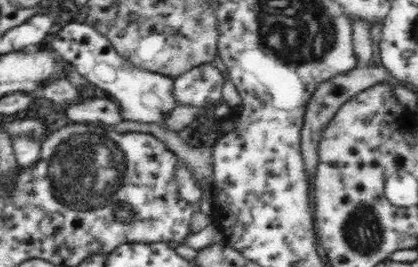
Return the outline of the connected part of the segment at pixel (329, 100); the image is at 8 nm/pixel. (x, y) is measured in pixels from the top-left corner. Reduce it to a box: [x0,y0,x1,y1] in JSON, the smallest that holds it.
[301,66,400,176]

